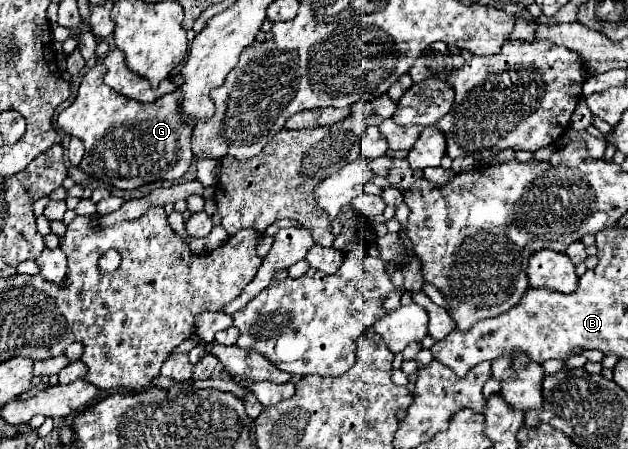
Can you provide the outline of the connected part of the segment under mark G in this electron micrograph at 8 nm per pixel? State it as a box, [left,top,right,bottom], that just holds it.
[57,63,193,189]

